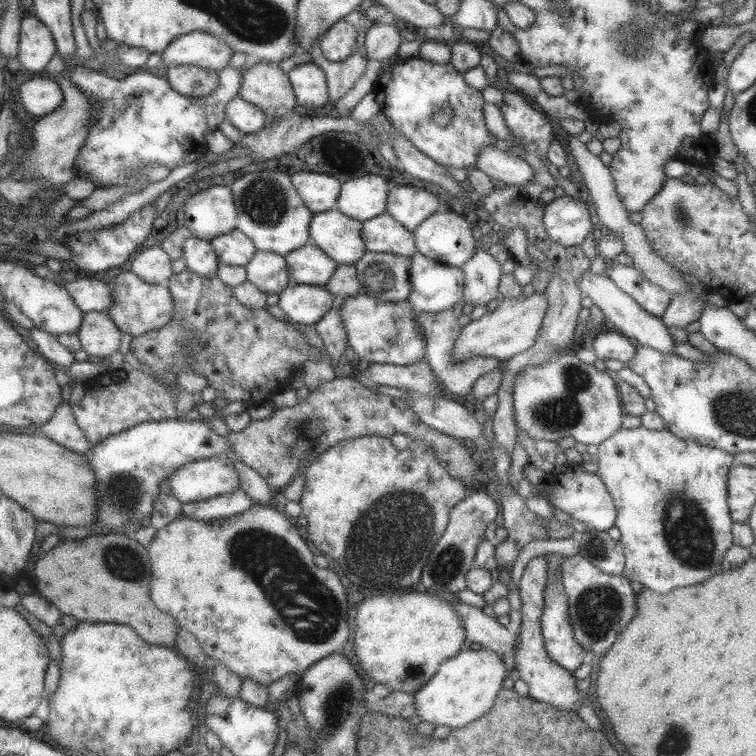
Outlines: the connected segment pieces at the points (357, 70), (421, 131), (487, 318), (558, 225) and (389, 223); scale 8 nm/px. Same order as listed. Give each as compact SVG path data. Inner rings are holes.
M320 38L311 43L309 51L312 62L324 72L328 91L328 103L332 105L343 97L353 85L359 81L365 71L366 58L360 56L355 50L342 62L328 62L323 59L323 53L319 47Z
M418 57L400 58L392 65L385 67L376 78L372 94L379 104L381 114L390 122L394 132L404 136L419 152L445 168L447 166L451 166L451 168L474 166L475 158L481 152L481 147L493 145L492 134L484 125L483 108L485 103L481 92L475 88L469 88L463 81L463 74L455 70L450 63L437 64ZM444 106L451 109L452 115L446 125L439 126L431 120L431 116L434 116Z
M543 292L530 295L520 294L515 298L500 298L485 315L471 320L460 328L456 340L453 341L452 361L463 362L472 356L487 355L507 361L509 358L527 350L538 338L538 330L543 314L547 310L547 300Z
M564 195L544 205L542 221L547 236L561 246L577 246L592 229L587 201L583 197Z
M386 212L363 221L361 236L369 252L409 257L416 253L413 233Z

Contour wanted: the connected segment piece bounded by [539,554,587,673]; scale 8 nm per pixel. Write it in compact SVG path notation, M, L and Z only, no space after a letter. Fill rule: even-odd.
M543 554L543 557L545 557L545 561L547 561L545 562L545 567L547 567L547 578L544 588L544 605L539 617L543 645L549 658L553 660L553 662L556 662L561 668L572 673L581 666L587 649L584 649L575 642L572 628L569 626L567 597L561 582L562 571L560 570L560 565L562 558L557 554Z

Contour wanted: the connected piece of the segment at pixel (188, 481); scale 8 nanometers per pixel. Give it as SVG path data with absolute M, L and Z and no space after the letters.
M209 457L203 460L188 462L180 466L167 480L170 495L179 503L198 502L237 490L240 482L232 462L219 457Z

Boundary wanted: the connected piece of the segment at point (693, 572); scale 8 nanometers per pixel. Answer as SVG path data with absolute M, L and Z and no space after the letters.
M641 425L616 430L598 444L596 457L596 475L603 481L616 509L614 527L621 533L618 542L623 547L623 577L665 594L675 588L675 584L699 584L721 570L721 558L733 545L726 480L731 465L739 462L739 457L693 440L681 440L665 428L647 430Z

